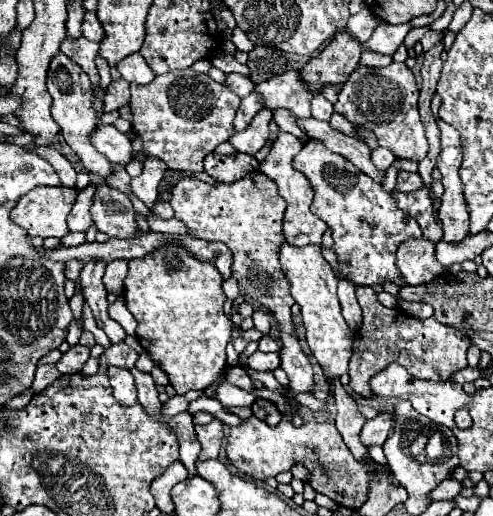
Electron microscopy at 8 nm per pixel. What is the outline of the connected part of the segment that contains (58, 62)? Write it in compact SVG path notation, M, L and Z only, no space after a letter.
M57 54L51 60L51 68L49 68L49 76L47 76L47 88L49 88L49 94L53 98L51 114L61 128L63 140L79 156L79 160L83 162L87 172L97 174L103 180L107 180L115 172L115 164L111 160L107 160L103 154L99 154L95 150L95 146L91 146L91 142L89 142L91 130L95 130L95 126L99 124L99 116L93 108L93 88L91 88L87 74L83 74L83 70L79 70L79 66L75 66L75 62L67 60L63 54Z

